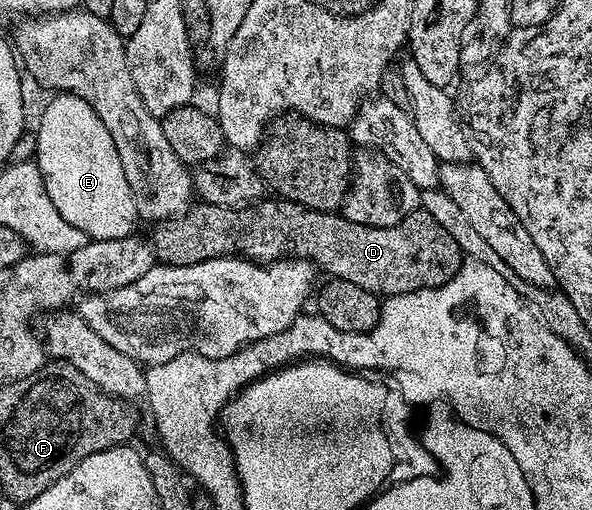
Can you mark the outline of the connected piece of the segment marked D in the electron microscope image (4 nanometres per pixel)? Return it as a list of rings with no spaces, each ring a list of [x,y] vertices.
[[[264,197],[240,208],[199,201],[188,207],[187,212],[179,218],[164,219],[150,229],[149,242],[155,251],[156,260],[168,267],[197,265],[206,259],[234,255],[264,265],[270,265],[277,259],[306,259],[308,263],[314,263],[322,274],[324,271],[324,276],[353,281],[353,285],[361,285],[361,289],[369,289],[369,293],[380,297],[413,293],[426,287],[440,287],[459,272],[459,266],[465,261],[457,241],[453,241],[447,230],[422,209],[409,213],[409,217],[397,221],[397,225],[374,227],[357,225],[357,221],[349,221],[342,213],[309,209],[300,203],[278,197]]]

